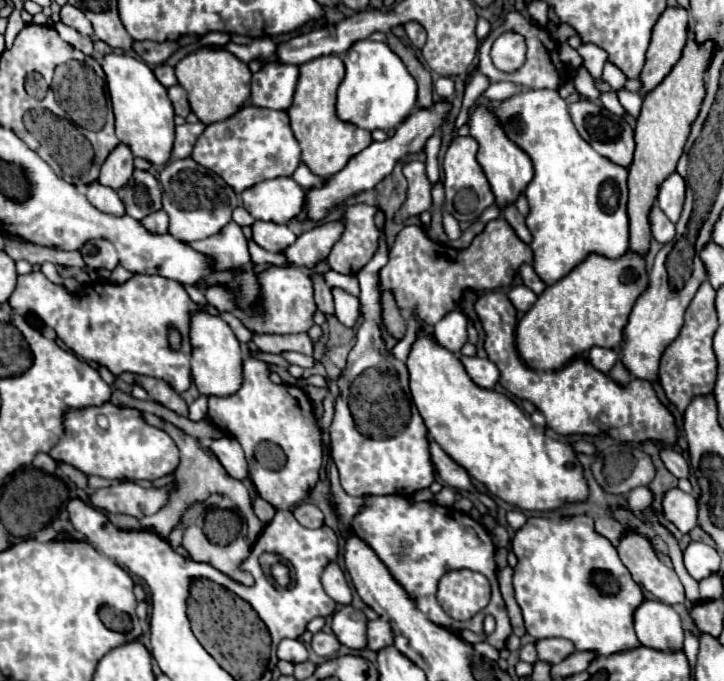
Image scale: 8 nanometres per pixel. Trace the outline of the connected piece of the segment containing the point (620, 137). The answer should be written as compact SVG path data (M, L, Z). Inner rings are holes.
M580 99L576 103L570 105L570 115L572 115L572 121L578 129L578 133L582 135L582 139L586 139L602 157L610 159L612 163L620 165L620 167L630 167L632 163L632 157L634 157L634 129L618 115L610 113L608 109L588 101L588 99Z

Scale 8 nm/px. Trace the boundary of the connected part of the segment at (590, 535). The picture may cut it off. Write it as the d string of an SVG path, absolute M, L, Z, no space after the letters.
M580 515L560 521L530 517L526 525L516 531L512 551L518 557L518 565L514 567L514 595L524 615L526 633L536 641L542 637L562 637L572 641L576 651L592 651L596 657L608 657L640 645L634 633L634 611L646 597L622 565L612 543L594 531L590 517Z

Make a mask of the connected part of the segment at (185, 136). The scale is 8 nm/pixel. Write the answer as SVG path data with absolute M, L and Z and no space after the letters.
M184 123L182 127L176 127L176 141L174 141L174 151L172 157L174 159L184 159L190 157L190 151L194 149L194 143L198 139L198 135L202 135L204 125L202 123Z

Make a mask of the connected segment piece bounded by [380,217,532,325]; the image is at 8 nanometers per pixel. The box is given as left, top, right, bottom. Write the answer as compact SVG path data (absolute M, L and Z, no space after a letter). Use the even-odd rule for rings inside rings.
M502 217L486 223L472 245L462 251L438 245L428 239L422 227L404 227L392 249L386 267L380 271L380 287L392 291L400 309L414 309L426 325L436 325L446 313L456 311L466 289L502 289L510 287L518 267L532 263L530 247L516 235ZM451 254L455 261L452 261Z

